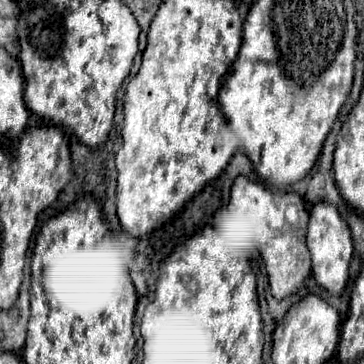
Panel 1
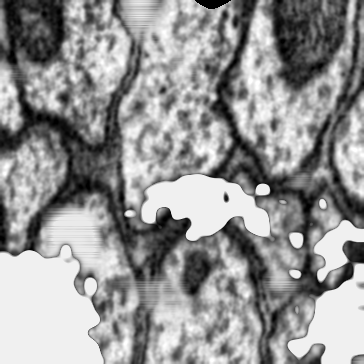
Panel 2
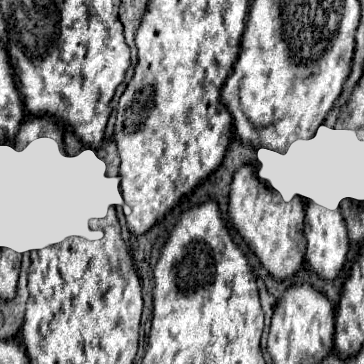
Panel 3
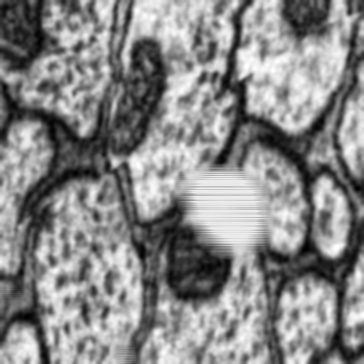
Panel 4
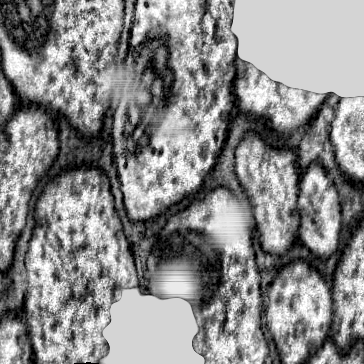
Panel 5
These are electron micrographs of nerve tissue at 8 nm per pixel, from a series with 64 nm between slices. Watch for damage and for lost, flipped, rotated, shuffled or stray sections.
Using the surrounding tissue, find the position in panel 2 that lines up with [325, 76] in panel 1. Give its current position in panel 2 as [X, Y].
[326, 75]

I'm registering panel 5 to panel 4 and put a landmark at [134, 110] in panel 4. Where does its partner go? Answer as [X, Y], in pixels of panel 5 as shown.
[142, 109]

